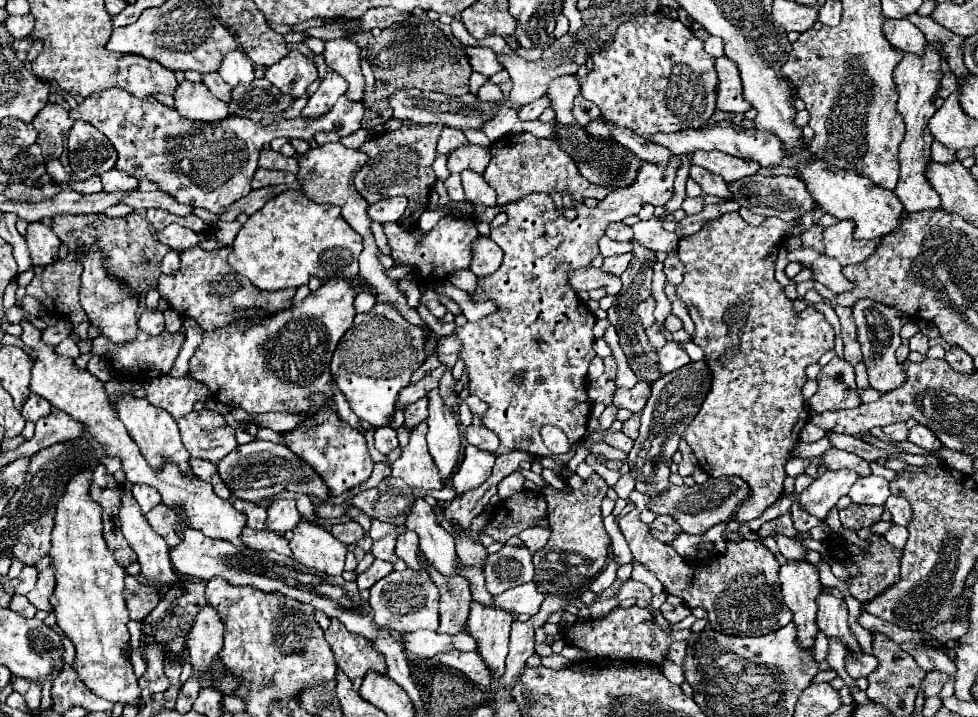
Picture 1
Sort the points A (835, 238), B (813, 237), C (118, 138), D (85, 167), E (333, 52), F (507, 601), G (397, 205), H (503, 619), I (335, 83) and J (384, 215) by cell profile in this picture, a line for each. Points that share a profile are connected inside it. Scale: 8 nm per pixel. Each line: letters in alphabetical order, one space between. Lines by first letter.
A
B
C
D
E
F
G J
H
I

